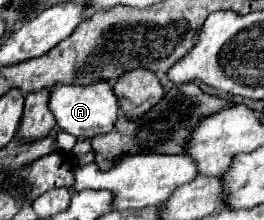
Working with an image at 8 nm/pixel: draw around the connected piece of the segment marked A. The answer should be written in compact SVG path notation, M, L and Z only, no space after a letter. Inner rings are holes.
M98 81L96 85L56 85L50 93L50 109L56 117L56 125L78 139L108 133L118 119L118 101L108 81Z

